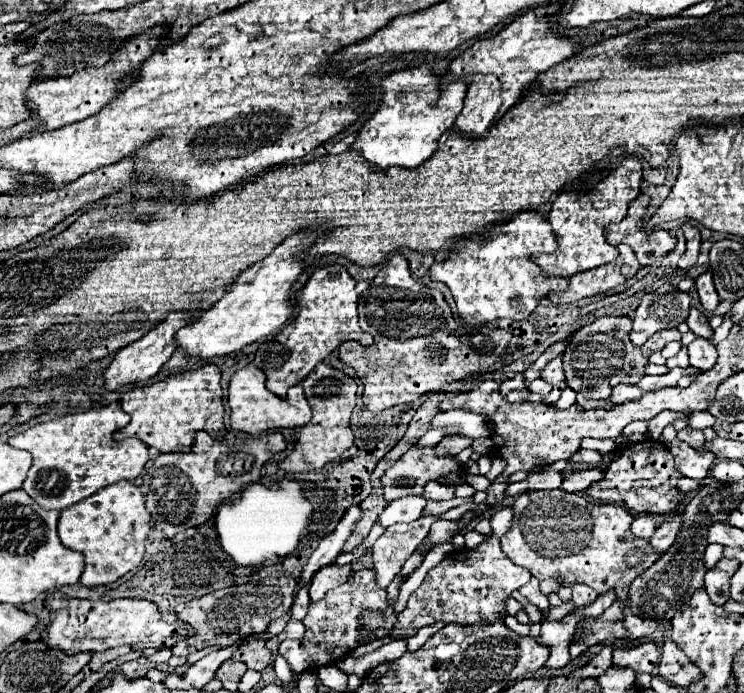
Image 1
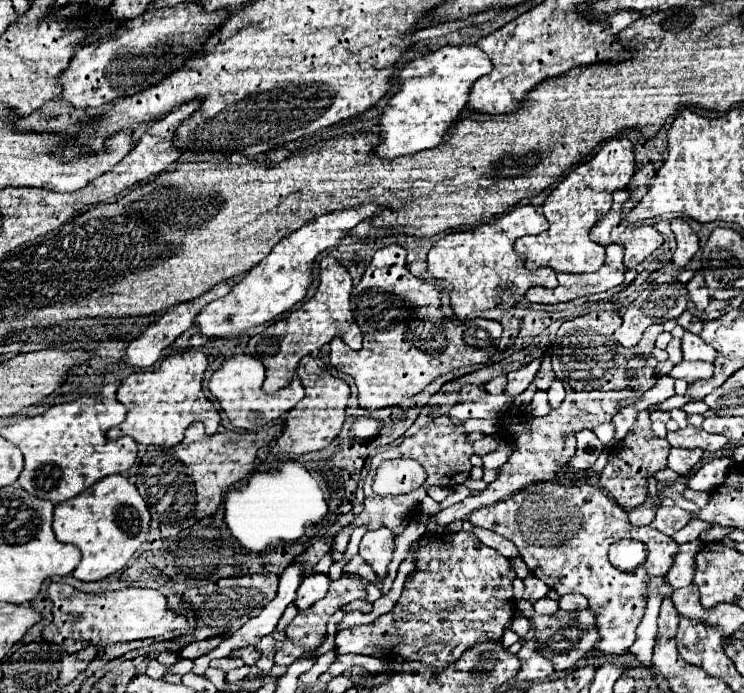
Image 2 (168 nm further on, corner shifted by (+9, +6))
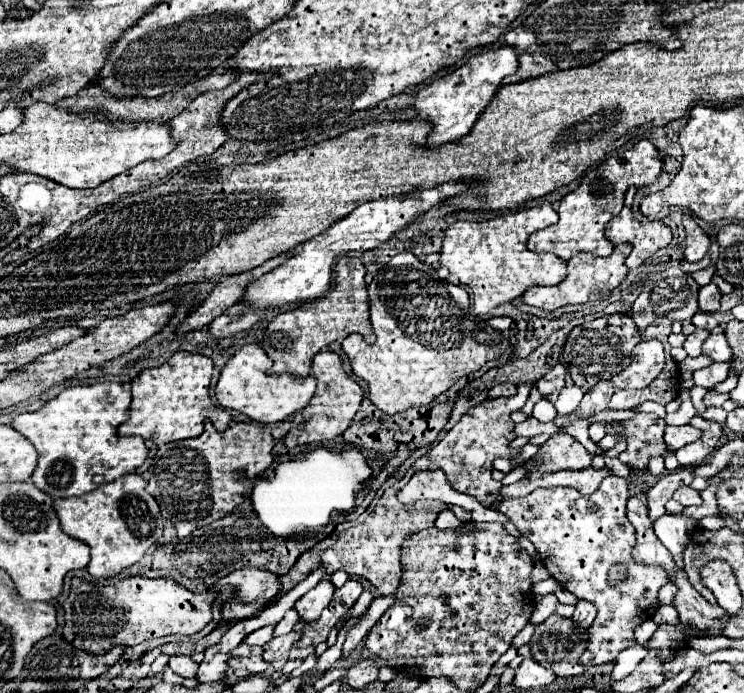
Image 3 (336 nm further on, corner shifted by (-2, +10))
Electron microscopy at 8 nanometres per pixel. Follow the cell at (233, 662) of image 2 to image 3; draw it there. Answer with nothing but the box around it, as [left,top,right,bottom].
[229,656,271,674]

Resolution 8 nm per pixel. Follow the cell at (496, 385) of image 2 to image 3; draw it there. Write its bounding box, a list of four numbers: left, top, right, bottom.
[489,382,515,400]

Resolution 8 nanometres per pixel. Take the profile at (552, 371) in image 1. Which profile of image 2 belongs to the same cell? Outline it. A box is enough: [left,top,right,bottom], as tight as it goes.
[534,356,556,390]

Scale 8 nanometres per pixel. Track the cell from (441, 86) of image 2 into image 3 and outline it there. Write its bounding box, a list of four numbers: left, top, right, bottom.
[415,46,519,148]

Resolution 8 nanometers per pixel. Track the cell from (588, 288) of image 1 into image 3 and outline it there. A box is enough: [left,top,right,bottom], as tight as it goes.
[521,244,631,312]

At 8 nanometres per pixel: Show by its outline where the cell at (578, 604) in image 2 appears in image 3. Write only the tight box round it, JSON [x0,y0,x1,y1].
[571,600,597,630]

